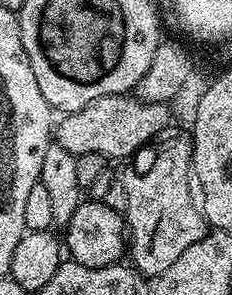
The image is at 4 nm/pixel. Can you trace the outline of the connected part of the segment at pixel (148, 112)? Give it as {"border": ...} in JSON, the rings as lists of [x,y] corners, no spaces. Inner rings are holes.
{"border":[[[125,93],[101,96],[93,100],[93,104],[85,104],[85,108],[63,114],[60,119],[54,127],[53,138],[58,146],[65,148],[65,152],[76,156],[99,154],[102,158],[114,160],[137,153],[146,142],[154,143],[164,133],[162,130],[173,122],[173,115],[162,102],[142,102]]]}

